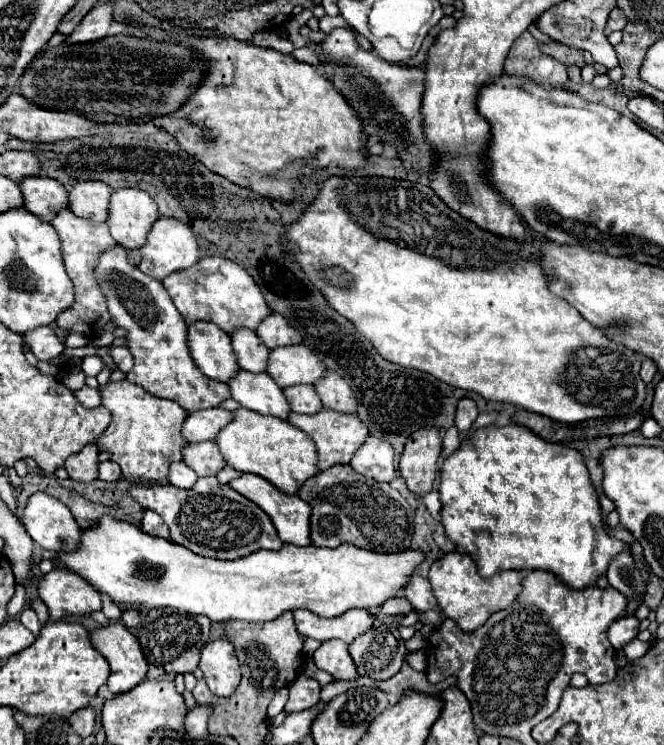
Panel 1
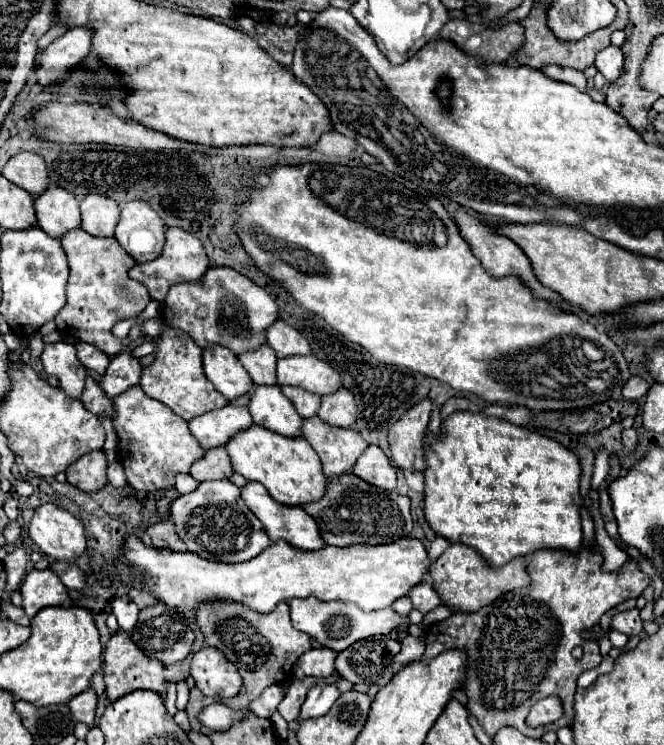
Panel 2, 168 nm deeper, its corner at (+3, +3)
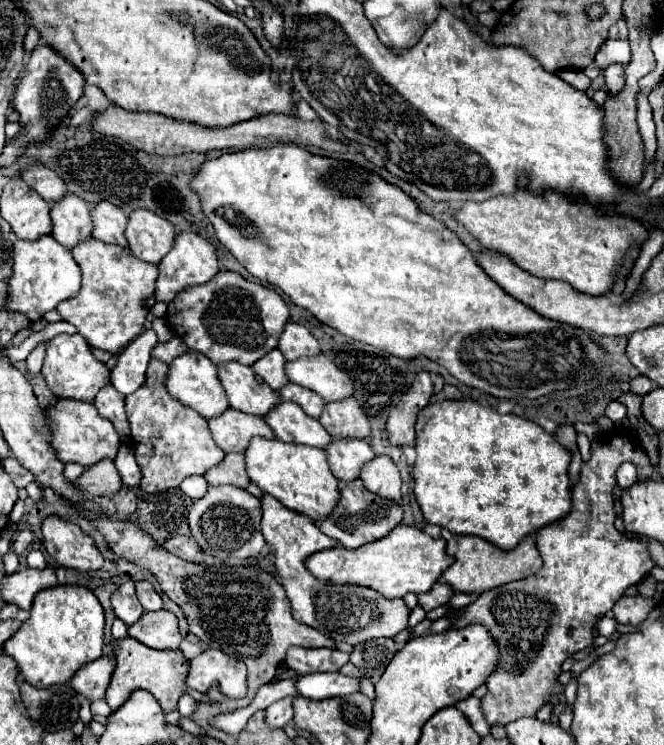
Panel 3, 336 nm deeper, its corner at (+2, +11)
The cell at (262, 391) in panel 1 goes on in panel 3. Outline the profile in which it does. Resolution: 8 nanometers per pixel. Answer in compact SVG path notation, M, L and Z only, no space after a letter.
M280 402L268 416L266 422L274 430L276 438L282 442L292 444L304 444L314 446L320 450L326 450L326 446L332 442L332 436L322 428L322 424L302 412L298 404L294 402Z

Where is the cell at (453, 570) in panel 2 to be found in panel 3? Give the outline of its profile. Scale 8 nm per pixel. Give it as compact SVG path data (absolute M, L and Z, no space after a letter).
M534 534L526 536L526 540L518 546L522 546L522 548L514 548L514 550L506 552L478 536L452 536L448 540L448 554L452 554L456 558L456 562L442 574L442 578L456 592L468 592L468 594L482 594L482 592L502 586L506 582L528 578L528 576L536 574L542 566L542 558L536 548L536 536Z

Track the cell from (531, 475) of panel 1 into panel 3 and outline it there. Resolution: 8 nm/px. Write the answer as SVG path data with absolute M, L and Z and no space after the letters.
M442 400L426 406L416 422L414 496L428 524L448 528L452 534L474 534L502 550L512 550L528 534L570 512L570 452L538 424L516 414L498 414L472 400Z

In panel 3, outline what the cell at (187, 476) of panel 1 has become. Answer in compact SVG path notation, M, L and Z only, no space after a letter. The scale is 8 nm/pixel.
M190 476L180 484L180 490L192 500L198 500L208 492L208 482L204 480L204 476Z

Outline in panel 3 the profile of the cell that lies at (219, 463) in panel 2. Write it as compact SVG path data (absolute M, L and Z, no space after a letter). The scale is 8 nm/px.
M226 454L224 462L216 468L210 468L210 472L204 474L204 478L208 480L210 486L224 486L224 484L232 484L238 488L246 488L250 484L250 478L246 474L246 462L242 454Z

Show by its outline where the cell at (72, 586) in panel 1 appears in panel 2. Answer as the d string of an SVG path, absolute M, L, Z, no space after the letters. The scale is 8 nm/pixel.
M31 570L21 586L23 610L33 618L39 610L49 606L61 606L69 600L67 586L53 570Z

